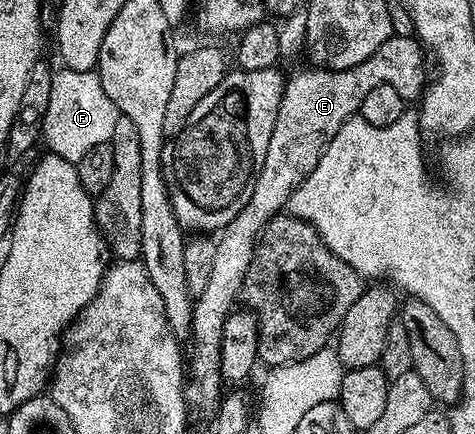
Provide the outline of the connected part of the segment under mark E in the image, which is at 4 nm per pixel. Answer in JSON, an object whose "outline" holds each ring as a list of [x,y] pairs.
{"outline":[[[413,36],[389,37],[380,47],[380,51],[376,51],[376,55],[368,55],[368,59],[364,59],[364,63],[356,63],[356,67],[309,68],[302,69],[291,77],[289,74],[288,80],[282,86],[276,127],[272,127],[272,139],[268,139],[268,155],[264,155],[264,167],[260,167],[256,187],[252,187],[252,199],[248,199],[248,203],[244,203],[244,211],[240,211],[240,215],[236,215],[236,219],[232,219],[232,223],[228,223],[225,229],[217,234],[216,256],[213,259],[208,288],[203,294],[198,295],[194,302],[194,315],[189,335],[189,340],[194,341],[194,346],[190,351],[188,349],[188,401],[193,408],[195,405],[196,408],[203,409],[207,415],[217,410],[219,400],[224,393],[224,382],[220,371],[220,339],[224,335],[224,323],[228,315],[235,312],[234,300],[239,300],[246,272],[254,258],[254,249],[258,245],[259,236],[266,229],[266,224],[289,206],[290,196],[294,194],[296,187],[316,167],[316,163],[320,163],[320,155],[326,150],[329,141],[338,134],[340,127],[344,127],[344,123],[348,123],[348,119],[357,114],[360,103],[364,103],[368,91],[381,85],[391,85],[396,87],[396,91],[400,91],[402,97],[418,99],[421,98],[428,84],[428,57]]]}

